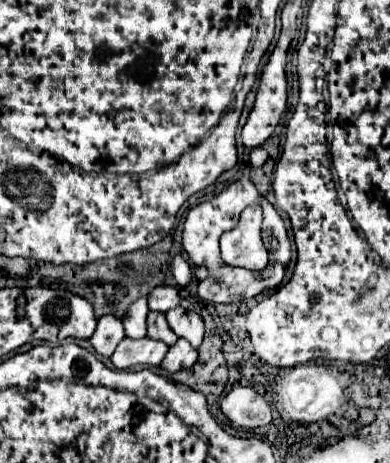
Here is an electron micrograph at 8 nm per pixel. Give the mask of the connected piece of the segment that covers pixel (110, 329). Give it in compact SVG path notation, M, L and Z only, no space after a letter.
M102 315L98 319L98 327L94 335L90 337L90 343L98 353L102 353L104 357L110 357L122 337L124 337L122 319L116 315Z

